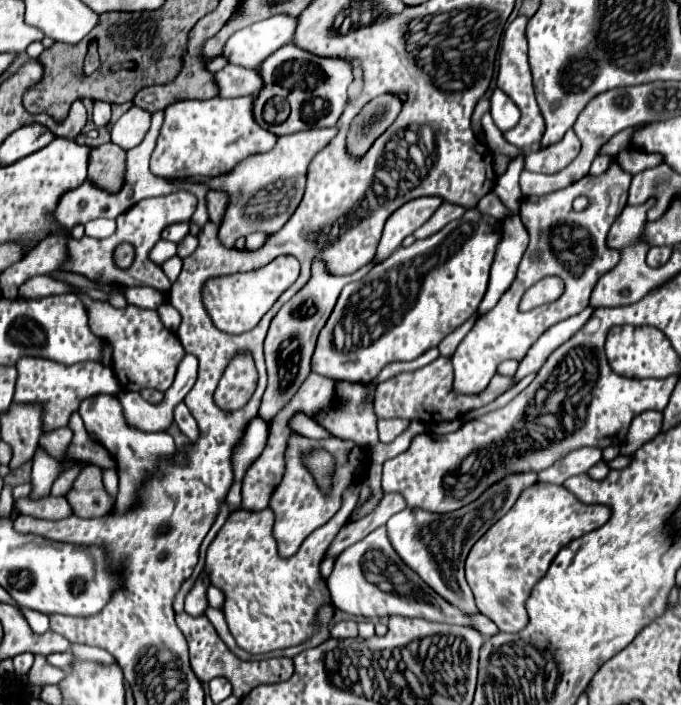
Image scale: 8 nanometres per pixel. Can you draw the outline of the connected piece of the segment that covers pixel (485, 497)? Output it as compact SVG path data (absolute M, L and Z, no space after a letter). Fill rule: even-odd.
M522 471L522 473L510 473L490 485L476 501L470 505L450 511L450 513L428 513L422 509L404 509L390 517L386 523L390 543L394 551L400 555L400 559L414 569L430 589L434 589L438 595L442 595L444 601L450 601L456 609L462 609L462 613L480 613L474 595L464 579L464 559L470 551L470 547L514 505L518 495L538 481L538 475L534 471Z

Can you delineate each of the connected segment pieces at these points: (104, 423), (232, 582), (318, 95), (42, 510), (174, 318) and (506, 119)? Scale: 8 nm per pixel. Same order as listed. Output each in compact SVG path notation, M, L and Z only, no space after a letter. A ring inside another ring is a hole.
M98 393L98 395L86 397L82 399L78 413L86 425L86 431L94 433L116 459L116 469L120 473L120 493L116 499L116 513L122 515L132 511L138 503L138 495L142 487L146 485L144 481L150 481L160 471L160 463L170 463L176 459L178 449L174 445L174 439L166 431L146 433L146 431L134 429L132 425L128 427L128 421L122 415L122 405L116 395Z
M362 481L350 483L342 493L338 513L328 523L314 529L292 557L280 557L276 551L276 541L272 537L274 513L268 507L262 511L238 509L228 515L226 523L206 551L204 573L210 585L224 593L222 611L228 629L244 651L268 653L300 645L316 635L320 629L320 607L332 605L326 579L320 575L320 563L342 525L350 519L350 513L360 497L360 489Z
M286 45L278 49L278 53L272 53L262 65L262 77L264 87L260 95L254 101L254 117L256 121L266 127L268 131L276 135L288 135L312 127L334 127L344 111L346 99L348 99L348 85L352 83L352 61L346 61L342 57L318 57L314 53L306 53L304 49L298 49L296 45ZM272 97L284 97L290 99L290 115L280 125L268 125L262 119L262 109L268 99Z
M22 497L14 503L14 507L22 515L32 515L38 519L48 519L48 521L58 521L74 513L70 509L70 503L66 503L66 497L44 497L38 501L30 501L28 497Z
M164 303L164 305L158 307L158 315L160 315L160 321L162 321L168 329L172 329L172 331L178 329L178 325L180 325L180 313L178 313L174 307L170 307L168 303Z
M496 89L496 91L492 93L490 103L492 103L490 113L492 113L492 119L494 119L496 127L498 127L502 133L510 131L510 129L518 123L518 119L520 119L518 107L516 107L516 105L512 103L512 99L510 99L508 95L504 95L500 89Z

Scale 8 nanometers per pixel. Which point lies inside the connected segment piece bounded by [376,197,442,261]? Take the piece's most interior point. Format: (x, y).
(404, 221)

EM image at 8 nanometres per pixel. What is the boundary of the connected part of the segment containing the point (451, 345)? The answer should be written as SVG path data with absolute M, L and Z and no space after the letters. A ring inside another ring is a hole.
M474 313L468 321L464 321L458 329L454 329L450 335L446 335L446 337L440 341L438 351L440 351L442 357L450 357L450 355L454 353L454 349L458 347L458 343L460 343L460 341L464 339L464 335L472 329L472 325L474 325L474 317L476 317L476 313Z

